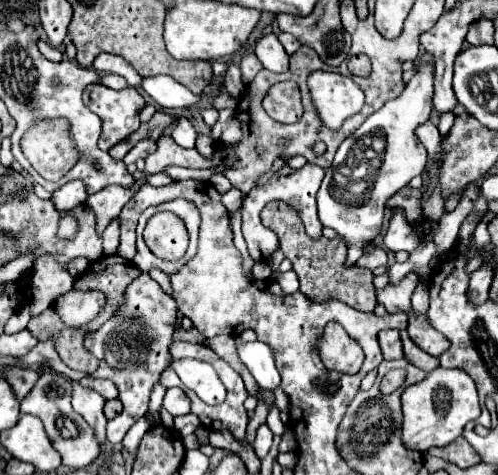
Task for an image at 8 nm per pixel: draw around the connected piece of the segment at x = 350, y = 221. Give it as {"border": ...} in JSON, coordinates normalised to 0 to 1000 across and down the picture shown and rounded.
{"border":[[[869,137],[837,145],[837,158],[817,175],[813,196],[741,242],[729,263],[697,288],[673,322],[669,347],[657,356],[637,406],[641,461],[653,478],[669,478],[697,512],[697,558],[709,558],[729,537],[733,507],[749,507],[765,482],[773,423],[813,394],[833,368],[853,364],[857,322],[837,297],[837,263],[861,255],[869,208]]]}

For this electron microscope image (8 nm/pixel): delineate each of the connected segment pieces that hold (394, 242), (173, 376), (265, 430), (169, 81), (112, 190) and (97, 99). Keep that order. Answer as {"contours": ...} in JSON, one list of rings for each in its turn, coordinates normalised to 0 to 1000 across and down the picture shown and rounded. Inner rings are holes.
{"contours":[[[[807,448],[787,457],[769,509],[789,531],[827,531],[843,516],[841,499],[829,476],[815,467]]],[[[335,777],[327,789],[323,789],[323,806],[339,819],[339,815],[363,815],[363,819],[376,819],[367,806],[363,806],[363,798],[355,794],[355,785],[347,781],[347,777]]],[[[532,891],[520,899],[516,920],[512,920],[504,937],[520,966],[528,966],[540,954],[540,945],[548,937],[548,912],[544,912],[544,903]]],[[[311,158],[311,162],[291,162],[283,175],[287,192],[311,208],[315,221],[331,229],[351,229],[351,225],[384,225],[400,213],[396,200],[388,200],[376,183],[355,175],[339,158]]],[[[275,381],[267,398],[247,398],[239,389],[219,389],[207,402],[175,415],[175,432],[187,440],[191,461],[195,461],[195,495],[207,495],[215,474],[239,457],[247,432],[275,406],[275,398],[291,381]]],[[[175,179],[167,213],[207,255],[199,314],[215,318],[279,272],[279,238],[291,225],[291,208],[275,187],[231,192],[207,179]]]]}

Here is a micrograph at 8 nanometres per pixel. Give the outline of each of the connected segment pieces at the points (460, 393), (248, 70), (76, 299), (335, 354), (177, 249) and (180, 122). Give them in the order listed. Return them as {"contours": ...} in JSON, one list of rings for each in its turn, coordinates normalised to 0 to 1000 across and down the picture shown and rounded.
{"contours":[[[[878,773],[845,806],[817,815],[809,844],[809,933],[821,945],[853,954],[861,941],[894,941],[910,933],[930,899],[966,874],[962,836],[950,798],[930,777]]],[[[496,112],[496,116],[488,116],[488,124],[484,124],[484,154],[488,154],[488,175],[504,175],[508,171],[508,162],[520,154],[520,145],[524,145],[528,137],[524,137],[524,128],[516,124],[516,116],[512,112]]],[[[139,613],[110,634],[110,651],[139,688],[163,688],[179,680],[207,646],[211,621],[183,613]]],[[[661,676],[653,684],[649,709],[637,709],[633,735],[661,777],[677,777],[689,785],[717,785],[733,747],[721,722],[709,718],[697,697],[673,676]]],[[[343,444],[311,448],[295,465],[287,501],[295,520],[315,541],[335,545],[335,549],[363,545],[380,516],[380,491],[367,461],[359,461]]],[[[359,246],[347,263],[347,276],[343,276],[343,288],[351,293],[355,305],[363,309],[392,309],[392,293],[396,293],[396,276],[392,267],[384,263],[384,255],[376,246]]]]}

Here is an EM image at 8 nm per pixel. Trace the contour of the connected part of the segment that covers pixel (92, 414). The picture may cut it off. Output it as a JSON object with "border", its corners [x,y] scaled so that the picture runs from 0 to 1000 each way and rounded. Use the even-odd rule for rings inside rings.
{"border":[[[147,802],[147,861],[183,895],[203,937],[215,933],[215,920],[211,920],[215,878],[207,874],[207,853],[211,853],[211,840],[199,827],[171,819],[155,802]]]}

